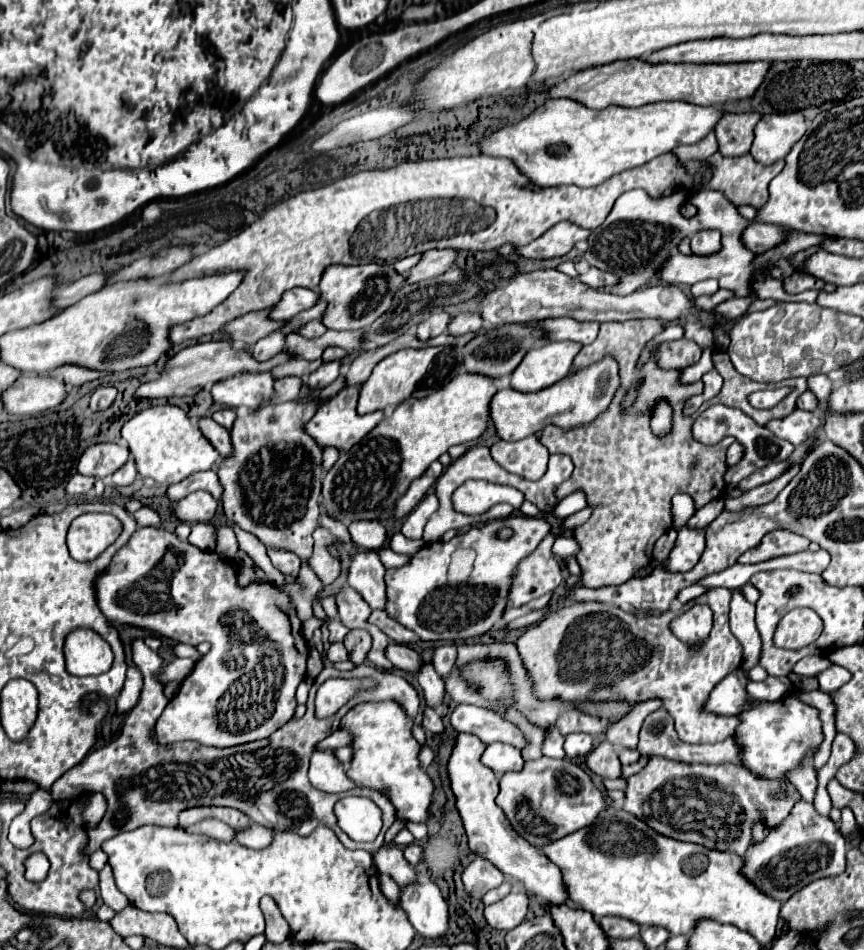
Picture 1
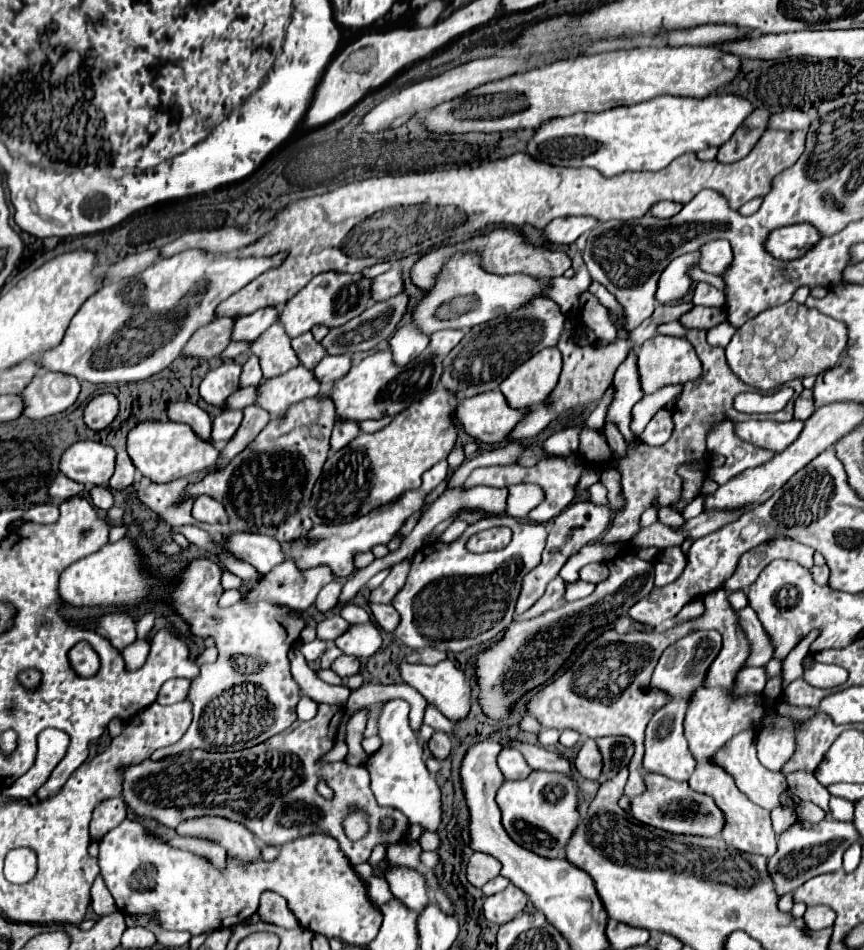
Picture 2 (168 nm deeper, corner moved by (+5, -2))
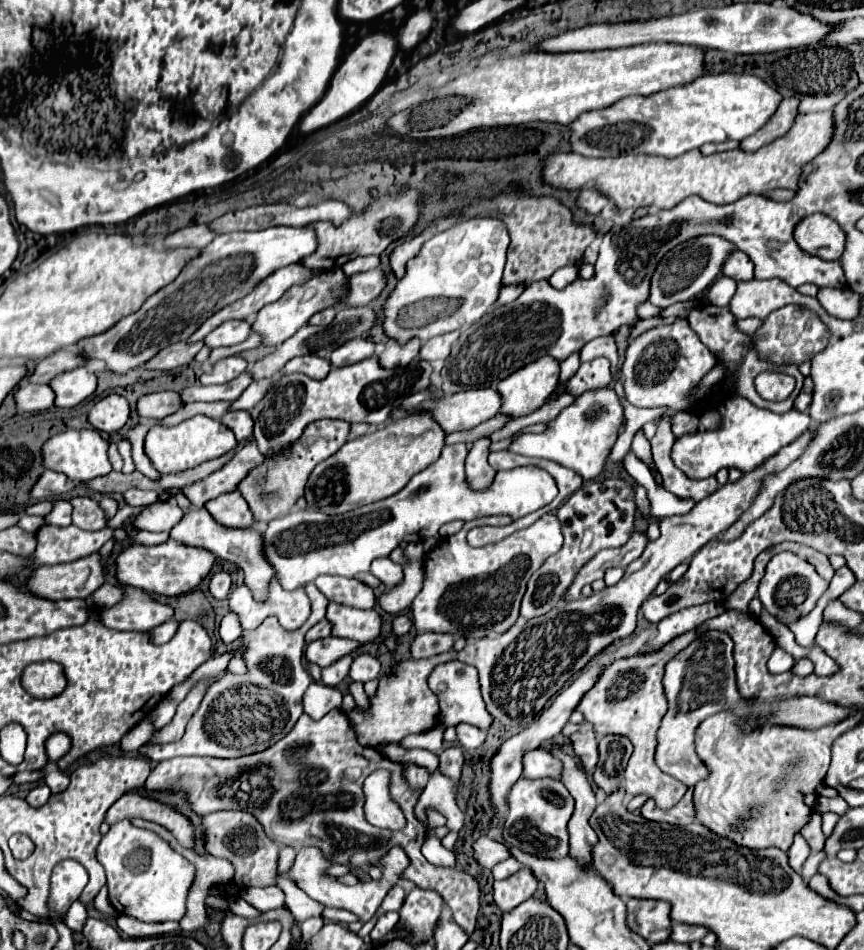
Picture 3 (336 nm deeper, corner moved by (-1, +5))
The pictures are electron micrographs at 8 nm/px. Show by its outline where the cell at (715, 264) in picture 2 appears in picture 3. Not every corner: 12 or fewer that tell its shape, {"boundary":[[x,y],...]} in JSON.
{"boundary":[[735,251],[723,265],[723,275],[735,281],[753,279],[753,263]]}

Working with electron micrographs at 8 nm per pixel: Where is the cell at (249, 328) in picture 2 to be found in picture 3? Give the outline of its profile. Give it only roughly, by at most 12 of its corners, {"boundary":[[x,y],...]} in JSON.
{"boundary":[[227,321],[203,343],[213,349],[243,343],[251,333],[249,321]]}

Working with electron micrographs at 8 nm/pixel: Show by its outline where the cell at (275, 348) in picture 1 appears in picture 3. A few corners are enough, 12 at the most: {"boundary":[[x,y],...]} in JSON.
{"boundary":[[245,371],[227,385],[189,385],[183,405],[235,401],[249,383]]}

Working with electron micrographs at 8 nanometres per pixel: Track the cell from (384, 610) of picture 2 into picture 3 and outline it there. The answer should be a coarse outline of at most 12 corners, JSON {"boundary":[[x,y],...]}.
{"boundary":[[407,613],[393,617],[393,633],[403,637],[413,621]]}

